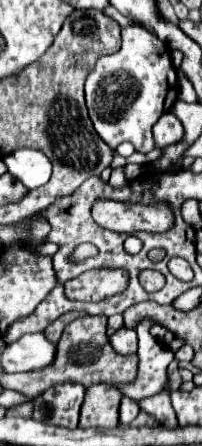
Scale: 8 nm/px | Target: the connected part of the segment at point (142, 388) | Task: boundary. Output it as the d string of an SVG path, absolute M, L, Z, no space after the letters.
M144 319L136 331L138 331L138 375L136 381L128 383L128 385L112 385L114 389L118 389L124 397L132 399L132 401L140 401L144 397L152 397L156 393L162 393L166 389L168 383L168 361L162 361L162 355L172 355L170 349L162 347L150 333L152 321Z

